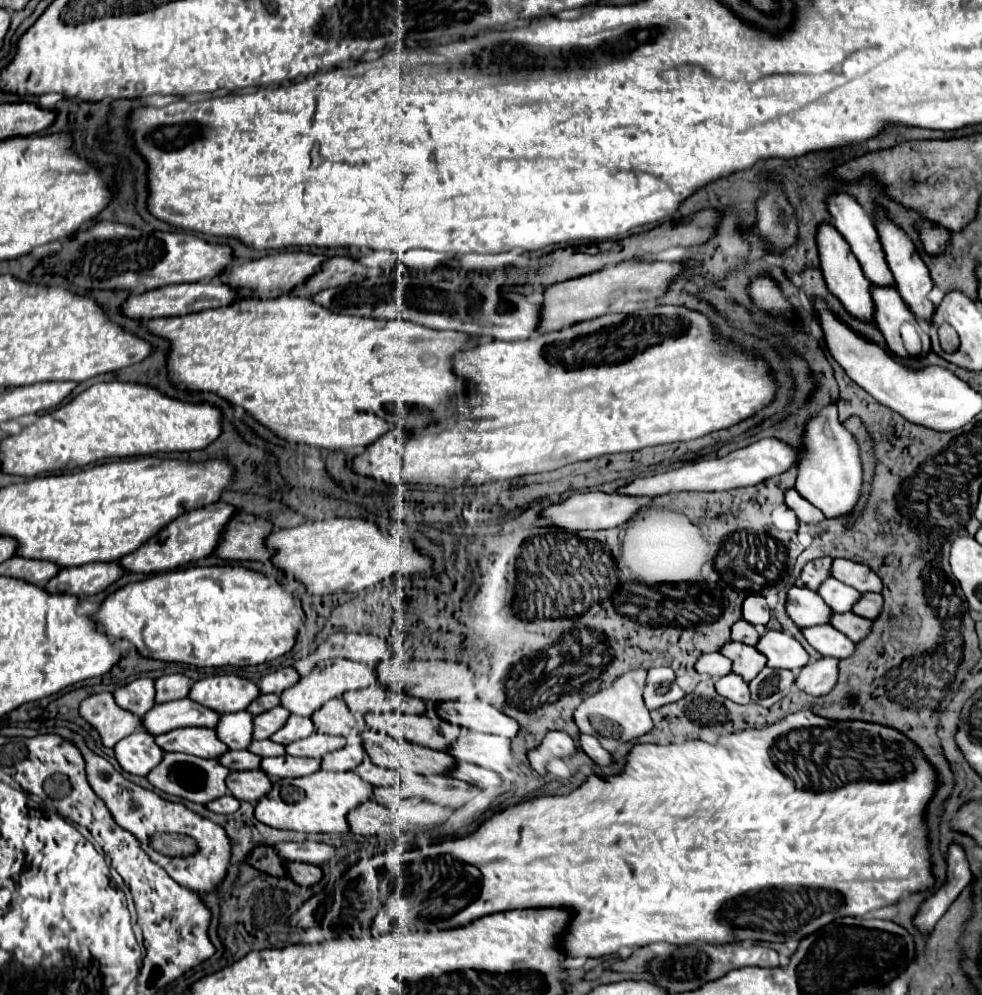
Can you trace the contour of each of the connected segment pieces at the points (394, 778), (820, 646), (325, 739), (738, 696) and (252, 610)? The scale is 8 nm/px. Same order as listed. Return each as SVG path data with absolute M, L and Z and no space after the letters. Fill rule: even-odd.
M364 761L360 763L356 769L354 769L364 781L368 781L370 785L374 787L386 787L386 785L398 785L398 775L386 775L388 771L384 767L378 767L370 761Z
M816 625L816 627L806 627L802 629L806 641L826 657L836 657L836 659L846 659L852 657L856 651L856 643L850 641L846 635L842 635L838 629L830 625Z
M314 733L302 741L290 743L286 747L286 753L296 755L296 757L322 757L322 755L328 755L330 751L336 751L338 747L344 747L344 745L346 745L344 737Z
M728 673L726 677L722 677L722 679L716 683L716 691L718 691L722 697L734 701L734 703L740 703L740 705L750 703L748 683L746 683L740 675Z
M212 565L175 569L130 583L108 595L96 619L106 635L130 641L144 657L180 661L196 667L244 667L266 663L292 651L304 629L306 613L280 581L242 565Z

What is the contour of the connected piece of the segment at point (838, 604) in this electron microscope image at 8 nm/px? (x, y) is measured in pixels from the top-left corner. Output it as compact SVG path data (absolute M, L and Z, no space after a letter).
M830 577L826 579L820 589L818 589L818 595L826 601L826 605L834 611L834 613L846 613L846 611L852 611L854 603L858 603L858 597L862 597L860 591L856 591L854 587L850 585L844 585L842 581Z

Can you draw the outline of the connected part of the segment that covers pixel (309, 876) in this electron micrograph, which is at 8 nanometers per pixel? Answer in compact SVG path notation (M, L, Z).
M290 863L292 869L292 879L298 881L299 885L312 886L319 882L323 876L322 870L318 866L306 863Z

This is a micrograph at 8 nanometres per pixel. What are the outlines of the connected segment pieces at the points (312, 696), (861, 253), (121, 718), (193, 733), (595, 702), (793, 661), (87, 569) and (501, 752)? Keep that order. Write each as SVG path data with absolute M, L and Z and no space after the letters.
M332 659L332 661L320 663L310 675L302 677L294 687L282 691L280 701L282 701L282 707L286 707L290 713L302 715L302 717L312 717L314 711L318 711L318 707L322 707L322 703L342 697L346 691L364 689L364 687L370 687L376 683L378 683L378 679L376 679L374 667L364 665L364 663L354 663L350 659Z
M840 193L840 195L828 199L828 209L830 209L832 217L834 217L834 227L842 233L842 237L852 247L852 253L856 255L866 279L870 283L882 283L882 287L886 283L890 283L890 287L894 287L894 279L890 277L890 269L888 269L888 263L886 263L886 253L882 251L878 231L876 231L872 219L866 215L866 211L856 203L856 199L846 195L846 193Z
M98 693L84 699L80 713L100 731L102 745L106 747L114 747L124 737L142 729L142 717L130 715L130 711L122 711L122 707L114 703L112 693Z
M208 727L174 729L174 731L168 731L164 735L158 735L156 743L164 751L190 753L190 755L204 757L204 759L218 759L228 751L226 743L222 743L218 739L216 731L208 729Z
M636 669L630 673L624 673L616 683L586 699L574 713L574 719L580 731L586 735L594 735L602 743L602 747L606 747L610 753L616 753L616 749L626 741L632 741L652 731L650 709L646 709L646 703L642 699L644 687L646 687L646 671Z
M768 631L760 637L756 649L766 655L768 667L774 669L792 669L798 671L808 663L806 649L788 633L784 631Z
M88 563L82 567L70 567L70 569L62 569L54 579L48 581L46 589L50 593L70 593L70 595L78 595L78 597L88 597L100 591L106 591L108 585L114 585L120 575L124 575L126 571L120 567L120 563Z
M468 731L460 735L460 739L454 741L448 753L454 755L456 761L476 763L496 773L510 771L514 765L512 763L512 741L502 739L500 735Z

